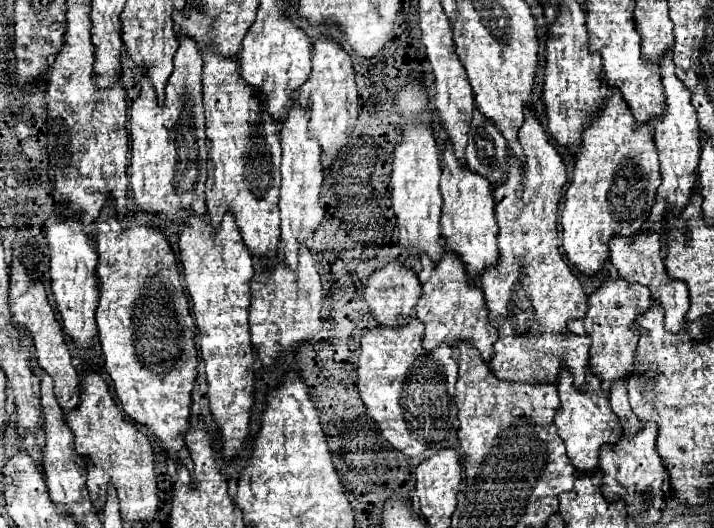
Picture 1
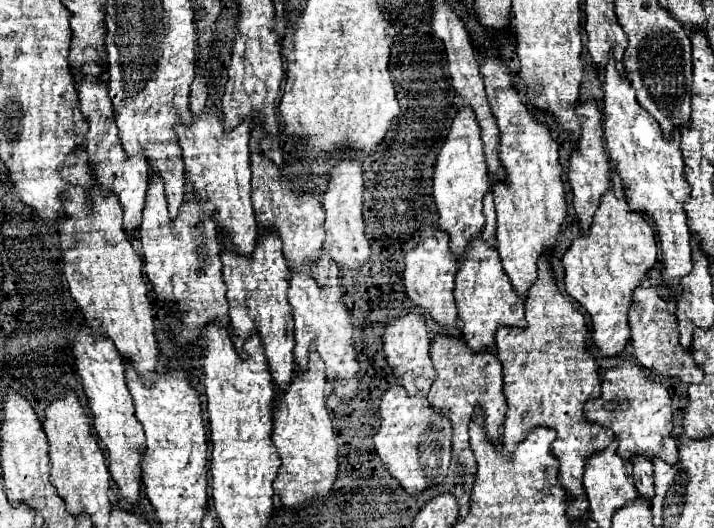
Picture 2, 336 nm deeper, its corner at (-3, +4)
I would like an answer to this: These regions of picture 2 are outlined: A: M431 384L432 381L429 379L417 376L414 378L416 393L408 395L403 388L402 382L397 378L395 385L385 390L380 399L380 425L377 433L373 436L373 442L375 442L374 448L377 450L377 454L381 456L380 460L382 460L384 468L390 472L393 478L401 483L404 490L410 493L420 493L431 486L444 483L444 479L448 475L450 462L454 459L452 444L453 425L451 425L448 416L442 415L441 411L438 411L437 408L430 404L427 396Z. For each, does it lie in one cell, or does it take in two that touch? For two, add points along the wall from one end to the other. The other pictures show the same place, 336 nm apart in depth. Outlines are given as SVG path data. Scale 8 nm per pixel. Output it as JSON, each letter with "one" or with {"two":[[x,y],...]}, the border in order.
{"A":"one"}

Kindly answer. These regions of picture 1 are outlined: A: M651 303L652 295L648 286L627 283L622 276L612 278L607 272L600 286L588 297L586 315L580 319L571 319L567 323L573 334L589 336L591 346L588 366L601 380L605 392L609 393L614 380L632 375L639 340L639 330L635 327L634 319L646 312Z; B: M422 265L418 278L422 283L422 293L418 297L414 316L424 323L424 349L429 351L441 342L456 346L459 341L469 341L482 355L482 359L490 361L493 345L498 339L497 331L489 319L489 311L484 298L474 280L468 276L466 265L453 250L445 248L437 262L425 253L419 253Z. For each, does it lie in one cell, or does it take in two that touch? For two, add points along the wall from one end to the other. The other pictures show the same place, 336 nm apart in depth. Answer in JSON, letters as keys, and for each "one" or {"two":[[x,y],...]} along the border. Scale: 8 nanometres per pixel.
{"A":"one","B":"one"}

